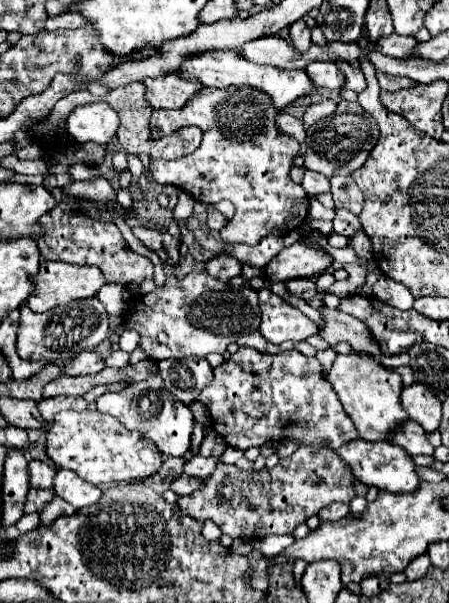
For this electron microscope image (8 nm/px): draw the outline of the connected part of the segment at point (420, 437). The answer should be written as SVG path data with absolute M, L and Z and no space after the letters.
M411 419L405 421L389 441L403 447L409 455L433 455L433 445L429 443L427 433Z

